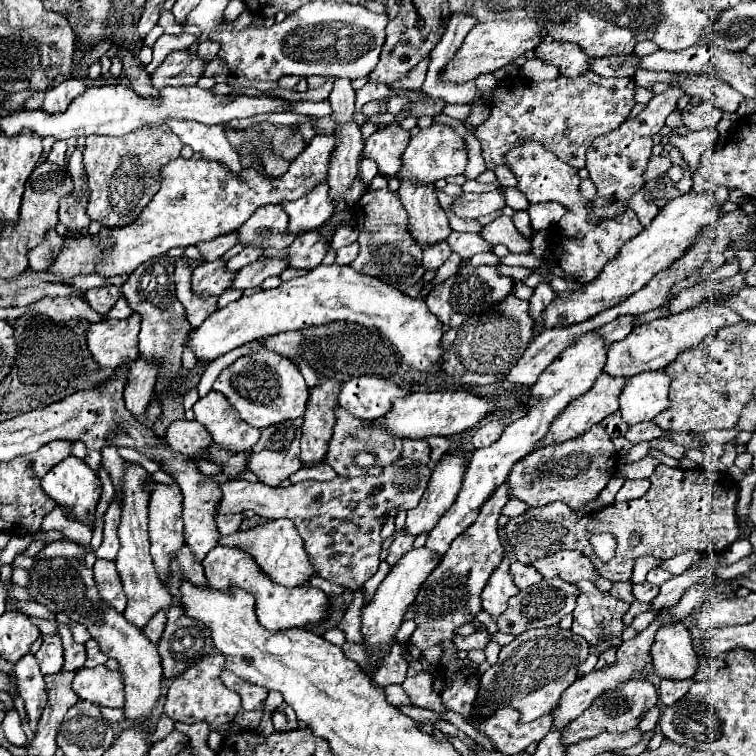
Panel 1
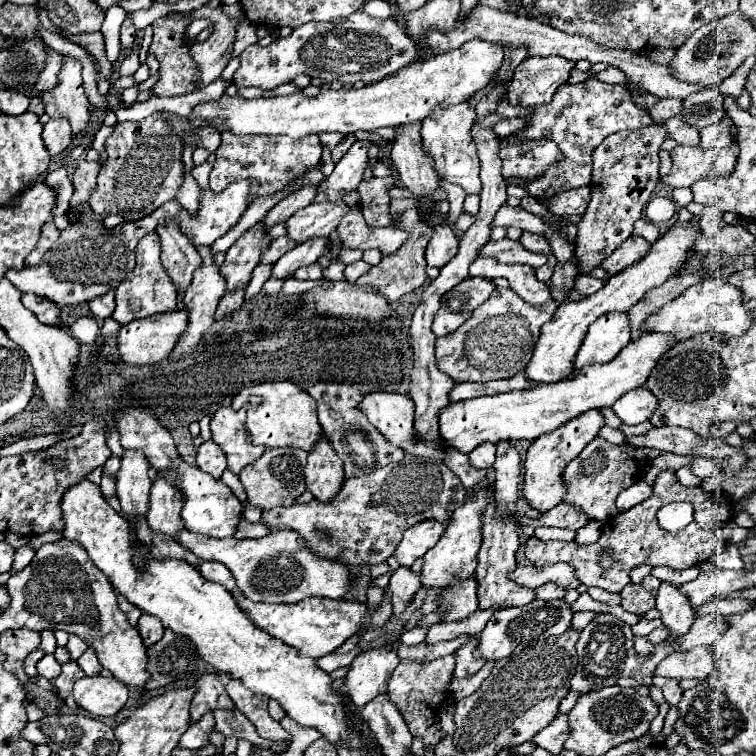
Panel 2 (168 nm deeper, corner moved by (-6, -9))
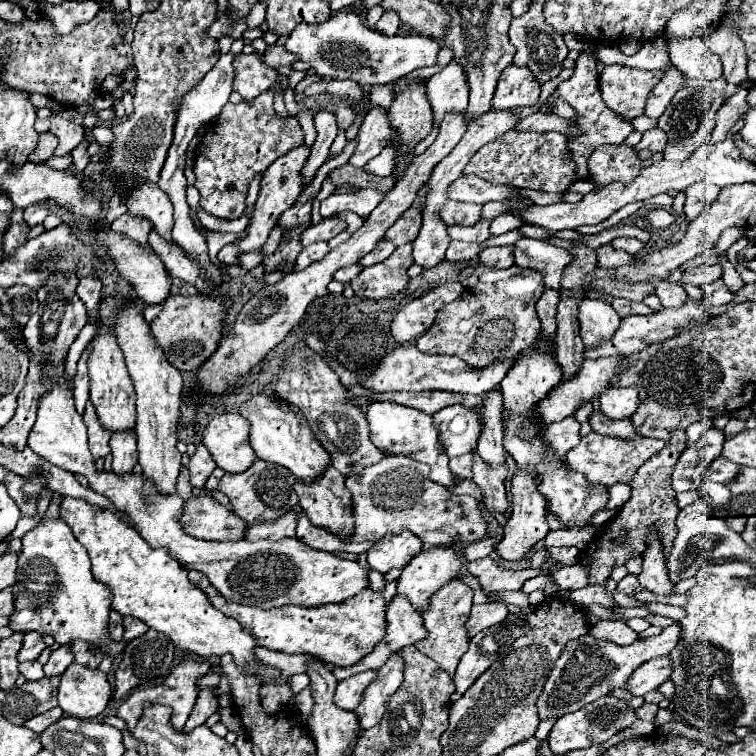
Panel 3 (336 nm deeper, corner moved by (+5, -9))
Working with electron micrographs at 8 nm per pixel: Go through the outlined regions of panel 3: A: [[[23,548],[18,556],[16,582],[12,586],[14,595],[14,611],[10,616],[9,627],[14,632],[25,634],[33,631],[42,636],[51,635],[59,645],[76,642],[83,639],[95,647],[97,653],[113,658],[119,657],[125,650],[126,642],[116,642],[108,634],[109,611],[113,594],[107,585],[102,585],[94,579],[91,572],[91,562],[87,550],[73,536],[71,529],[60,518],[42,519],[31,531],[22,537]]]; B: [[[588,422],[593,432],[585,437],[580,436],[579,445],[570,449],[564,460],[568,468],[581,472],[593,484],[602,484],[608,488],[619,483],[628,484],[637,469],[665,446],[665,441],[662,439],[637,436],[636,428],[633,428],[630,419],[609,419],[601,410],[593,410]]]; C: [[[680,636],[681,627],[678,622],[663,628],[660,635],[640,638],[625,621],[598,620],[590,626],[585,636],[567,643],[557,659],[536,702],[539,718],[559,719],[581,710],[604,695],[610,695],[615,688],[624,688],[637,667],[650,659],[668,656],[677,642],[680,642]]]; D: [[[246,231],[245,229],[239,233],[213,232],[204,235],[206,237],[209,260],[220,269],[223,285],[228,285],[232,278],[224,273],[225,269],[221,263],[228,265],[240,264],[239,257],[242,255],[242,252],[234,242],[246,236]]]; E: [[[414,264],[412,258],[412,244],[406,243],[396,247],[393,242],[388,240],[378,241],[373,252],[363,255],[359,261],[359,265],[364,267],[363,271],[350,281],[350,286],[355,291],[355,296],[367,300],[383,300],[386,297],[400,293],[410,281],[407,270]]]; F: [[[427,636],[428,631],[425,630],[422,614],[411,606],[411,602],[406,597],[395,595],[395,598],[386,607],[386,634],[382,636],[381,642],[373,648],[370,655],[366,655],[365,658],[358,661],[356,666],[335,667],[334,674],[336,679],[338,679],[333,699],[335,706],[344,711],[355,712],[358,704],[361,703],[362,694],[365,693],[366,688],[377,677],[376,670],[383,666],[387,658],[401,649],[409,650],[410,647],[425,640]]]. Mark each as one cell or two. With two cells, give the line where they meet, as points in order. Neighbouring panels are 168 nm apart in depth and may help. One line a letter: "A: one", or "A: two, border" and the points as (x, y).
A: one
B: two, border (593, 432), (613, 437), (632, 438), (638, 436)
C: two, border (587, 632), (592, 636), (609, 640), (619, 645), (627, 645), (638, 636)
D: two, border (233, 243), (227, 243), (216, 254), (216, 257), (221, 262)
E: two, border (397, 248), (379, 262), (364, 267)
F: two, border (375, 670), (365, 669), (338, 681)

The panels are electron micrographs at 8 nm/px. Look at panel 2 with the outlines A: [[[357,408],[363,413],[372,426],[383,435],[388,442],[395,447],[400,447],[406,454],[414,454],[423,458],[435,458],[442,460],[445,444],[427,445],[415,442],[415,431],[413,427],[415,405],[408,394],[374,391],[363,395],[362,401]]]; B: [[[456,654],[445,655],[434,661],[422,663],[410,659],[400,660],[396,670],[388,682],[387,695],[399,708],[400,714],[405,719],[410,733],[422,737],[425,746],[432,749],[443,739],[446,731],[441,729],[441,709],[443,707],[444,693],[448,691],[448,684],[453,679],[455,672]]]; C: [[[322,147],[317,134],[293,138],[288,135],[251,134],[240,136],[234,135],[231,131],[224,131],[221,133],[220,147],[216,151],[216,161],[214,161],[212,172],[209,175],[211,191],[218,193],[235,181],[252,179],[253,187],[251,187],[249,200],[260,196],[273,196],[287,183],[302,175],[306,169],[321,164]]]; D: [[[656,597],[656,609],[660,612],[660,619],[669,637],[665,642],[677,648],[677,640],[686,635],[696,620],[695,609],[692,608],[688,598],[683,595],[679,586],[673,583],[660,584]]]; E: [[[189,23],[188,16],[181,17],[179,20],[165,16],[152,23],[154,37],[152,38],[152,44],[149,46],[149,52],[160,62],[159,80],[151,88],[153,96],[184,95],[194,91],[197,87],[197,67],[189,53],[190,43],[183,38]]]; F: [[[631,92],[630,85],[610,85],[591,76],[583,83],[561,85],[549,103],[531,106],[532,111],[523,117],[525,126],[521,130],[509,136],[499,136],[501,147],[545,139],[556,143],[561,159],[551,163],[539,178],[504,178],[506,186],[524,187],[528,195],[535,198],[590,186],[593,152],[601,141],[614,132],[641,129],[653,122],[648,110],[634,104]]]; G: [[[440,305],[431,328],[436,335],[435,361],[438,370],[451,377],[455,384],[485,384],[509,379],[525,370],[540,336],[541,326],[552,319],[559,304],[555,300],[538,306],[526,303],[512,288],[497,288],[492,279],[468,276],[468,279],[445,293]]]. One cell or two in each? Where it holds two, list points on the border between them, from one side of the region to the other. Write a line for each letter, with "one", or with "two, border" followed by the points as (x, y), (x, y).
A: one
B: one
C: one
D: one
E: one
F: one
G: two, border (496, 287), (491, 295), (465, 321), (448, 334), (436, 338)

